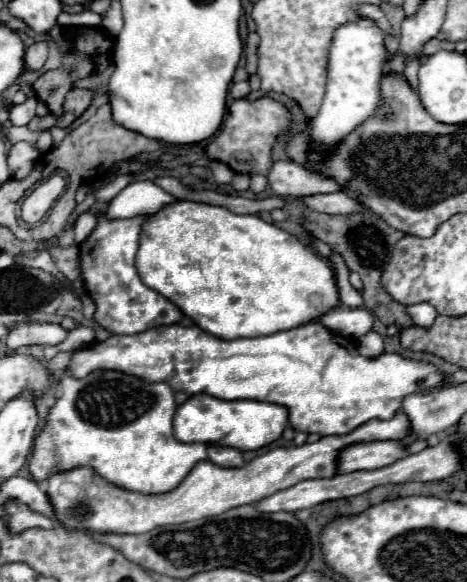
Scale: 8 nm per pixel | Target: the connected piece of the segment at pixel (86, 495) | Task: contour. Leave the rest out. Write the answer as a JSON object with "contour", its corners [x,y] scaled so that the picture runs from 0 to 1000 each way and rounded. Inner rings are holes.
{"contour":[[[854,704],[837,722],[790,722],[739,749],[696,749],[675,763],[653,759],[645,766],[593,766],[567,780],[555,780],[520,804],[478,804],[452,797],[448,790],[430,790],[379,838],[353,849],[298,849],[268,842],[229,828],[195,801],[118,808],[101,825],[101,845],[118,869],[122,890],[139,907],[306,918],[332,904],[392,900],[478,883],[503,869],[546,866],[559,856],[657,821],[709,821],[726,811],[726,777],[739,766],[799,756],[863,756],[863,749],[872,749],[872,715],[863,715],[863,704]]]}

